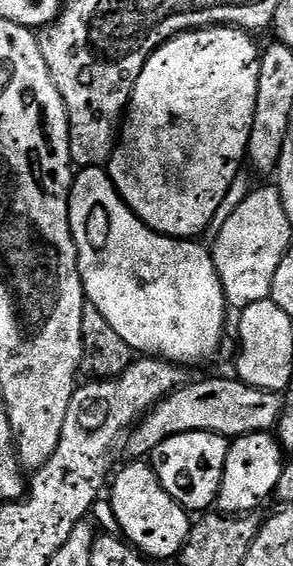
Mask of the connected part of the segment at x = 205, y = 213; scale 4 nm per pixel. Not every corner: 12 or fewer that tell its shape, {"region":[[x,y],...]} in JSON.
{"region":[[259,45],[147,59],[107,172],[164,237],[208,230],[249,152]]}

